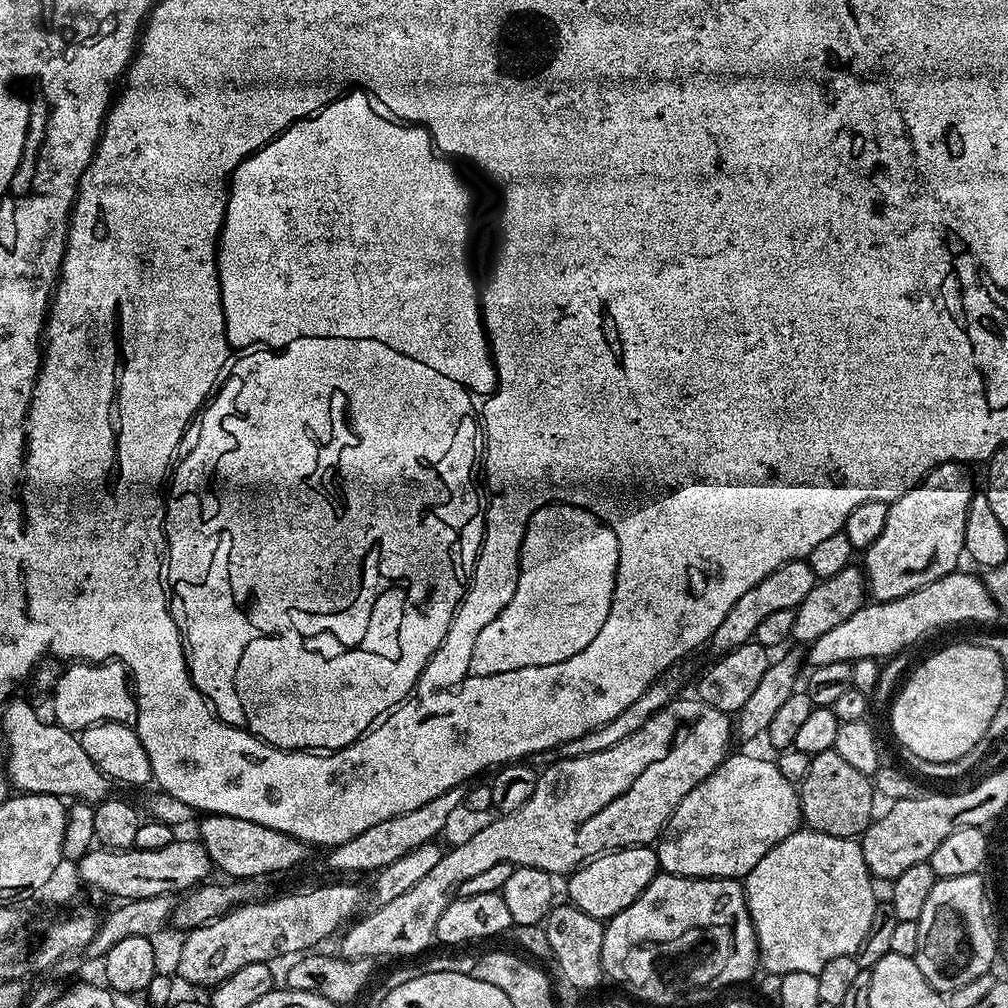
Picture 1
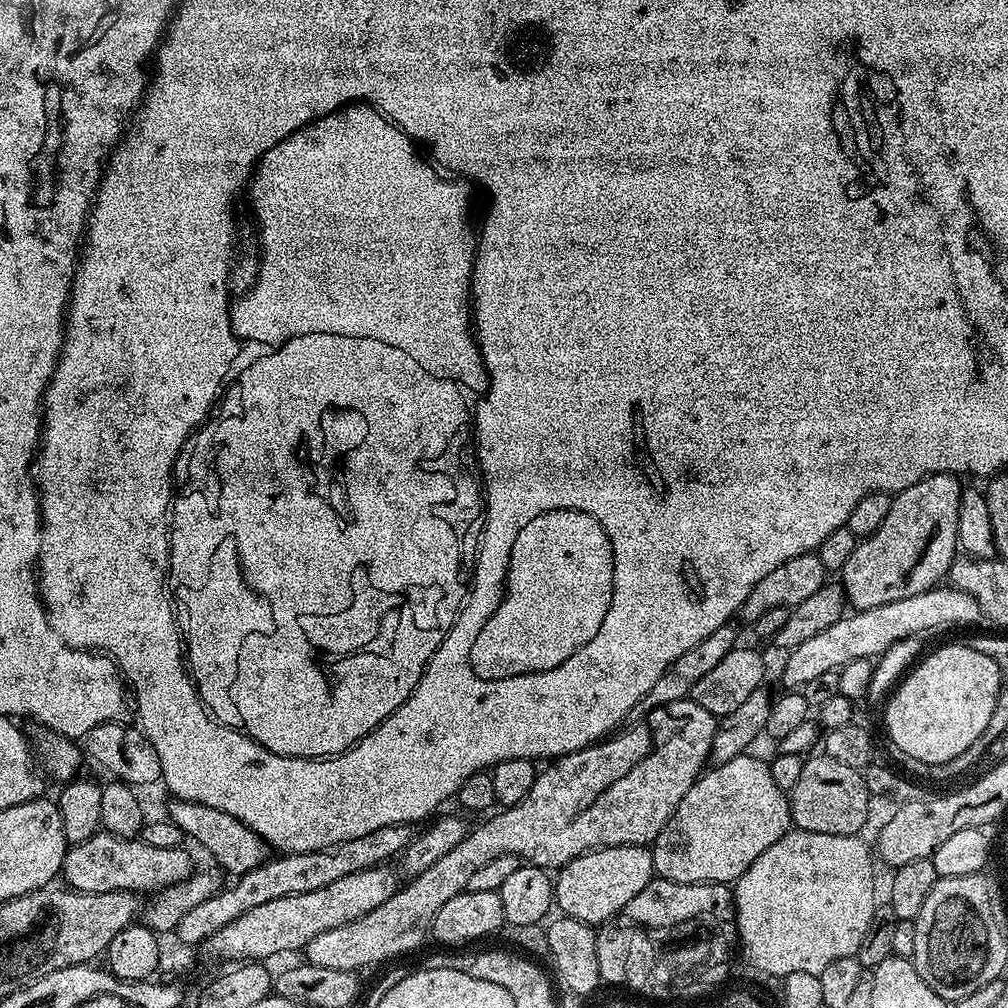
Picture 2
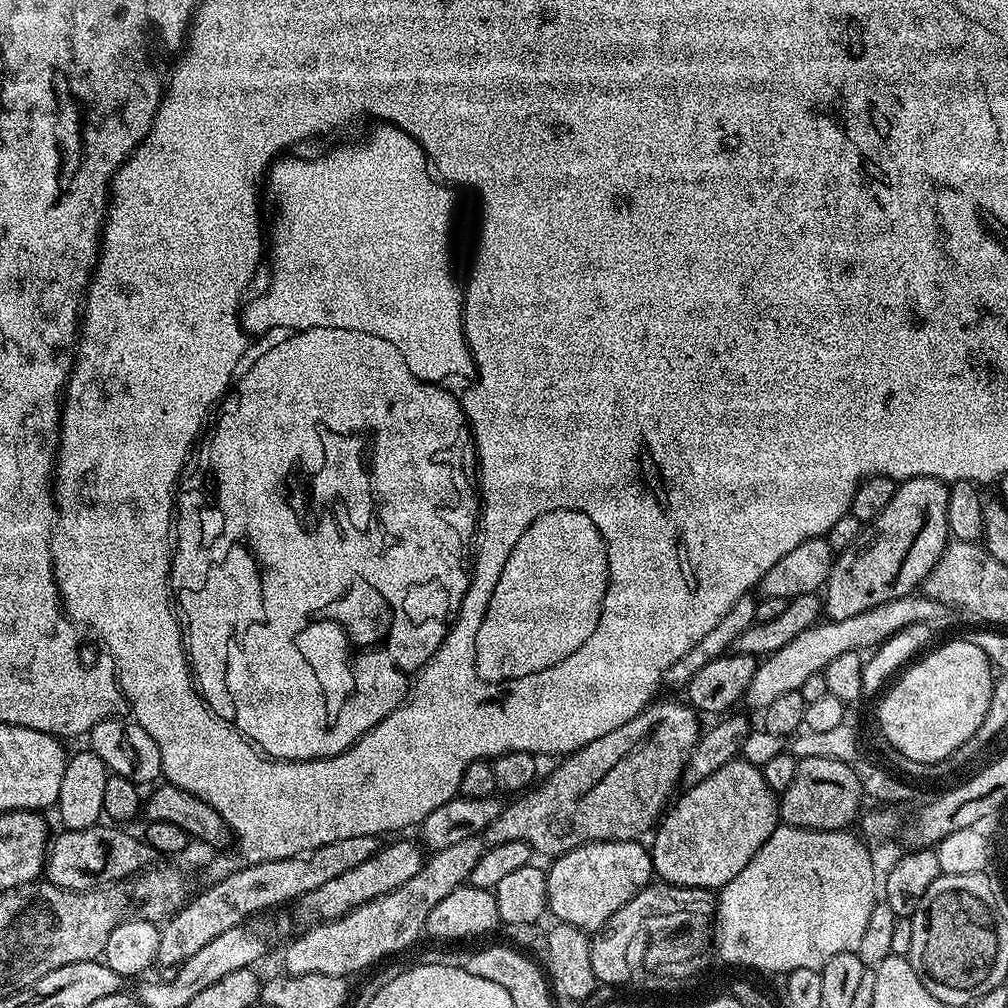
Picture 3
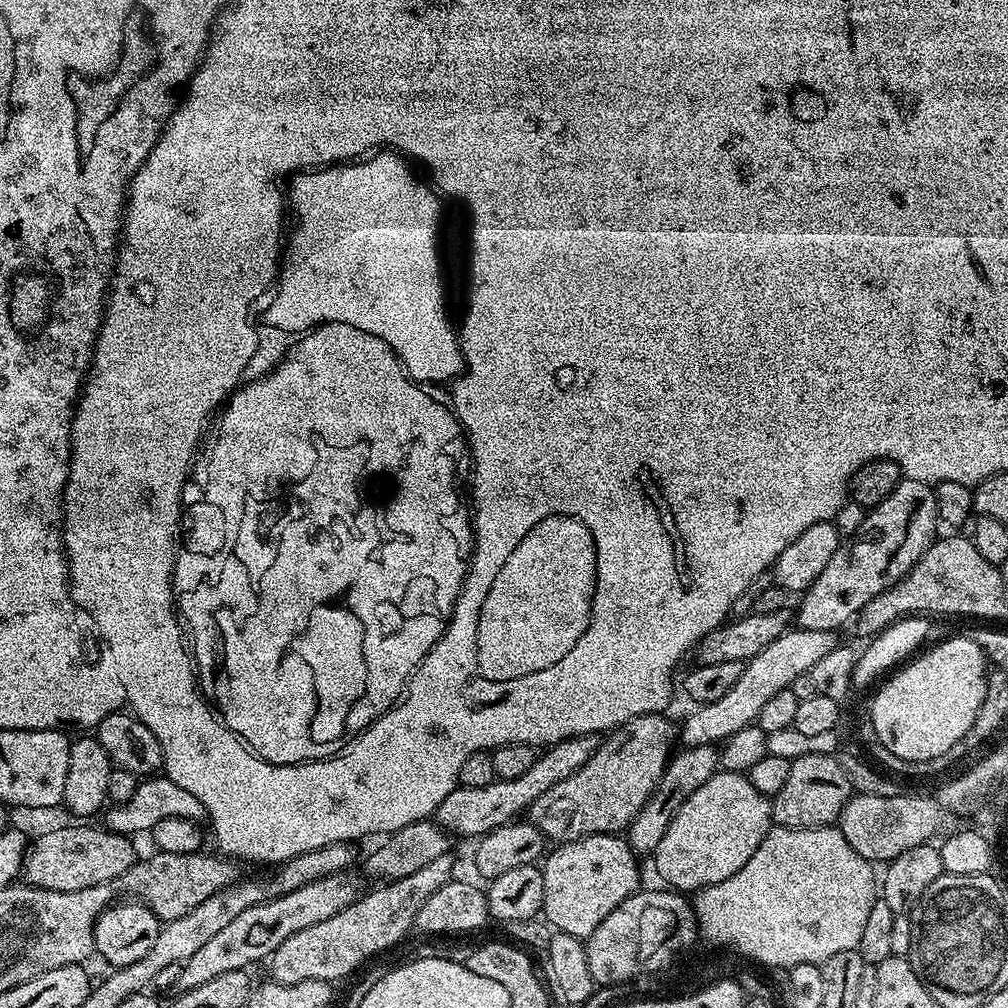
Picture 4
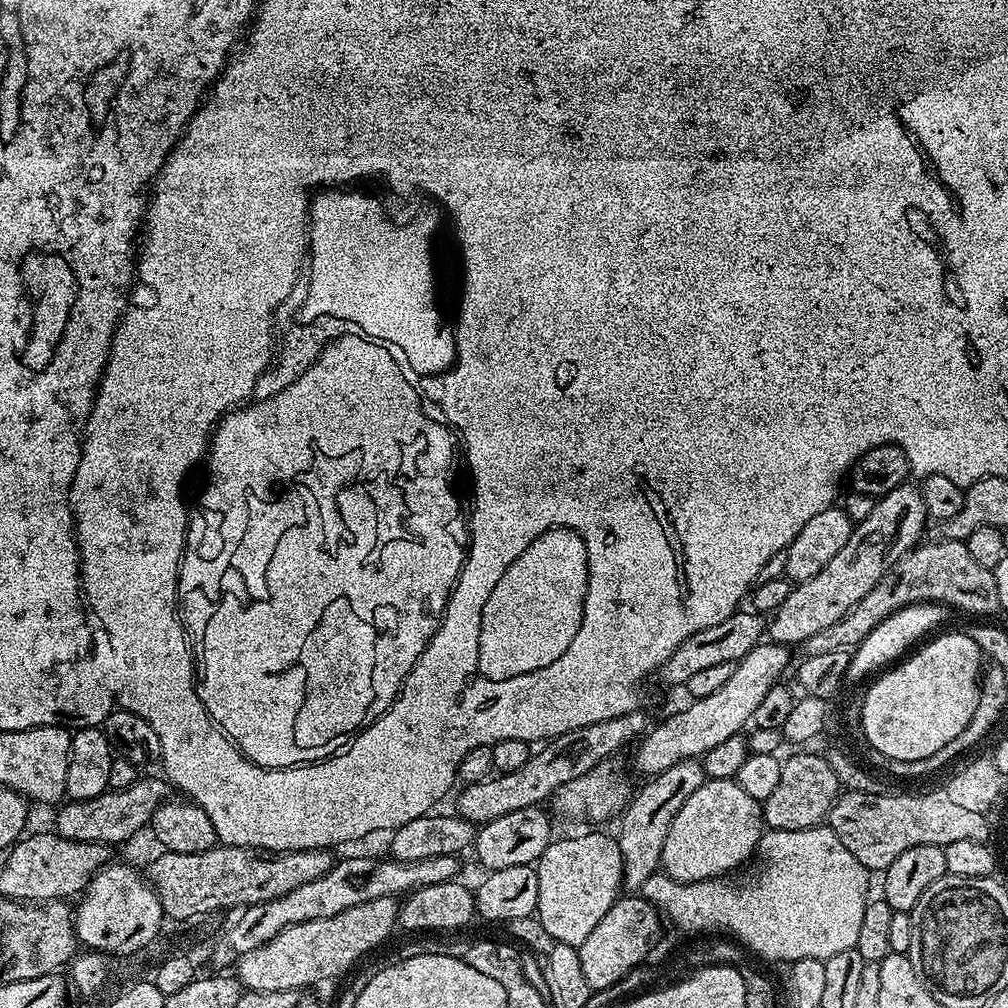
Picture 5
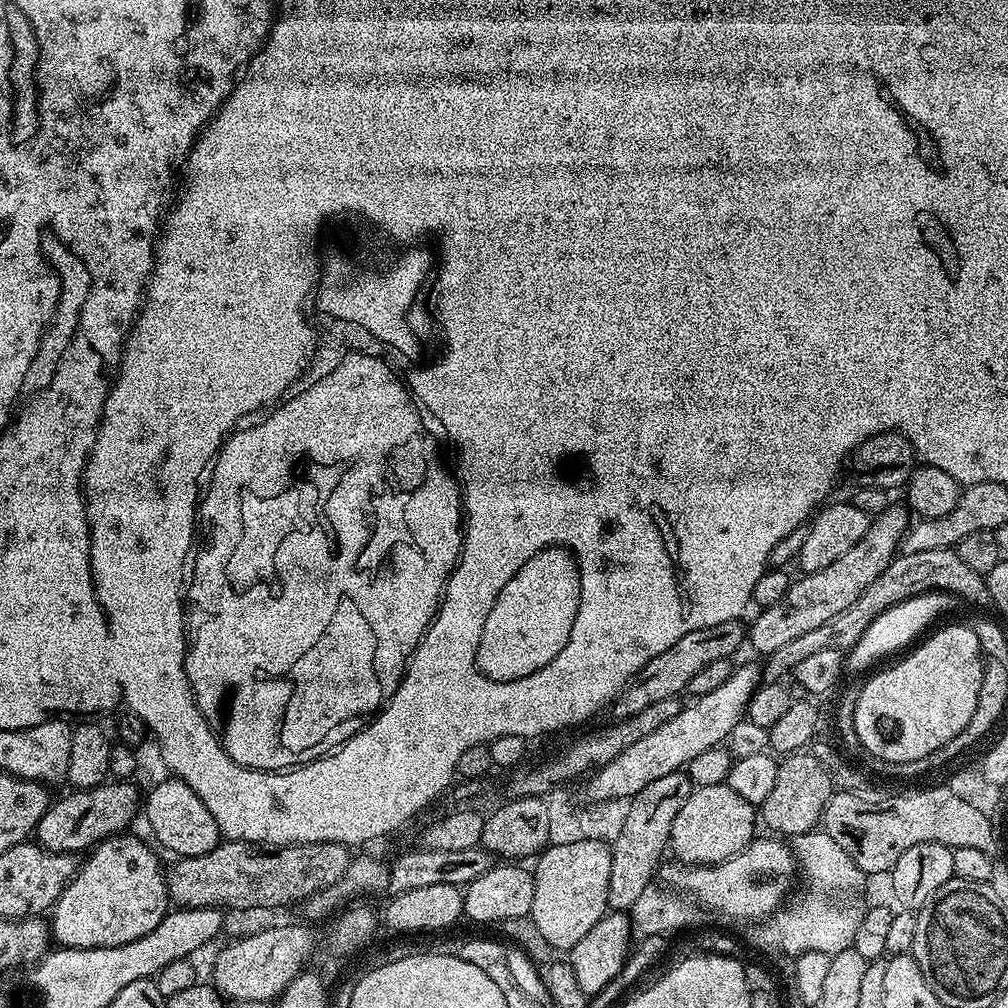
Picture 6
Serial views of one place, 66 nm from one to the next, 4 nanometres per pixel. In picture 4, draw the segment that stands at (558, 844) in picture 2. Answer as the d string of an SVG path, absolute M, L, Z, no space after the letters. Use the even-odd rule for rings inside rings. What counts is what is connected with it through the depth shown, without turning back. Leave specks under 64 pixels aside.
M664 714L639 716L615 729L611 734L605 735L590 762L586 762L577 772L570 774L570 778L562 778L562 782L550 786L550 790L546 790L542 798L538 798L527 808L527 823L538 829L549 841L556 840L552 842L580 840L583 836L593 836L599 832L623 833L638 814L638 810L646 806L650 794L658 786L664 768L673 755L672 743L677 743L678 728L675 723L672 725L668 718ZM451 855L434 858L434 862L422 866L422 870L415 874L381 883L376 886L380 888L373 892L365 891L353 904L346 906L346 910L334 914L334 918L326 918L326 922L317 922L307 930L290 934L290 938L286 938L286 942L272 952L271 979L283 984L311 980L337 982L343 976L350 975L359 964L367 965L376 958L371 956L394 947L408 931L413 931L418 910L422 910L422 902L426 902L434 890L446 886L453 879L452 859Z

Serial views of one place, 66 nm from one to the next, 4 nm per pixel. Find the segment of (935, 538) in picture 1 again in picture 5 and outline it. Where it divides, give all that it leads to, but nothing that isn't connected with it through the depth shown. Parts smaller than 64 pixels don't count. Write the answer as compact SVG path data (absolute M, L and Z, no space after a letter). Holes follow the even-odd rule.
M899 484L890 494L879 497L870 518L853 527L842 550L834 554L814 578L793 587L790 598L786 598L767 621L766 636L771 643L800 646L820 630L833 626L857 606L903 556L921 543L924 523L929 523L930 517L919 487L910 485Z

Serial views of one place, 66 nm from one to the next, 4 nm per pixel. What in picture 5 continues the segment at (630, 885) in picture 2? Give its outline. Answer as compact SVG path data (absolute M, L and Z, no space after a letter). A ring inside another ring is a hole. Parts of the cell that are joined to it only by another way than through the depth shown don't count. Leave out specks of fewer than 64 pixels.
M584 832L581 836L553 839L536 861L538 906L536 919L542 922L553 942L579 949L594 926L606 918L606 910L622 895L624 863L616 836L604 832Z

